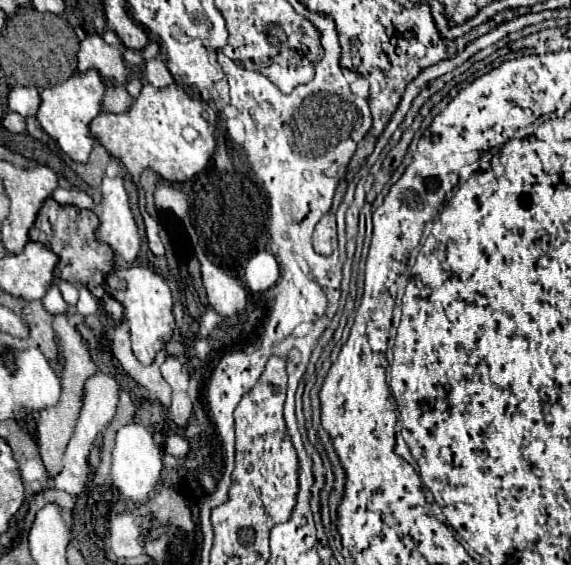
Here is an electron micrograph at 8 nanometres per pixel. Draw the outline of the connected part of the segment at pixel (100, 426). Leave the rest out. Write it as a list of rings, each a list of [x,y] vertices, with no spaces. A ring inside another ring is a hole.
[[[96,373],[92,375],[88,381],[86,381],[86,395],[84,395],[84,405],[82,405],[82,411],[80,411],[80,417],[78,417],[78,423],[76,423],[76,429],[74,429],[74,435],[66,447],[66,455],[64,455],[64,469],[60,475],[54,477],[54,489],[62,489],[70,495],[80,495],[86,481],[88,481],[88,455],[90,455],[90,449],[96,441],[96,437],[106,429],[106,425],[114,419],[114,413],[116,413],[116,405],[118,405],[118,397],[120,397],[120,387],[118,383],[104,375],[104,373]]]

